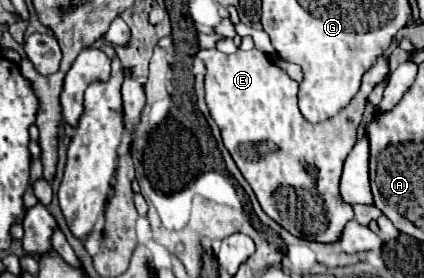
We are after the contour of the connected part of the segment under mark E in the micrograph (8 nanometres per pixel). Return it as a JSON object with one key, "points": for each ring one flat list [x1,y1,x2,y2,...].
{"points":[[211,48,201,49,197,56,203,59,207,67,205,101,211,111,211,117,219,125,223,145,229,149,239,171,251,185,263,211,295,237,315,243,335,243,337,237,341,237,341,229,353,219,353,207,341,201,341,193,339,193,341,169,345,157,349,155,349,151,357,141,357,129,365,113,367,97,371,89,389,73,389,57,385,53,377,57,377,61,363,75,359,93,335,117,325,119,321,123,309,123,297,107,299,83,293,81,281,67,271,63,261,51,239,49,233,55,225,55,219,49]]}

